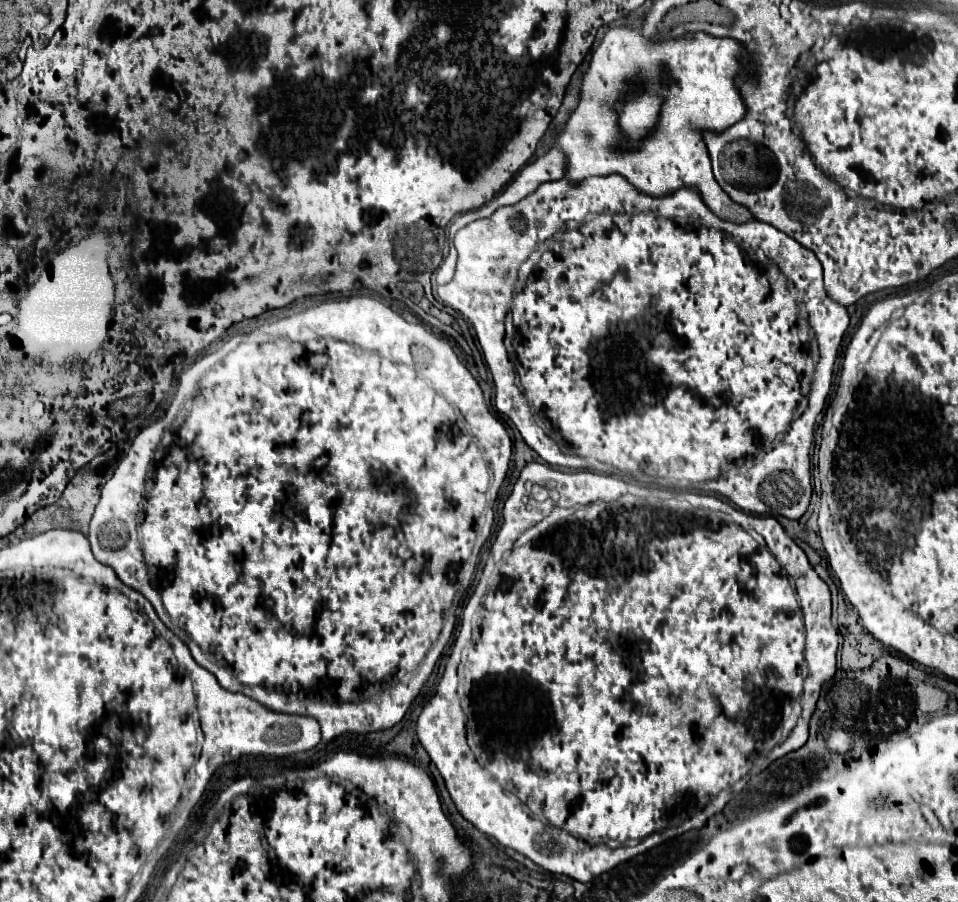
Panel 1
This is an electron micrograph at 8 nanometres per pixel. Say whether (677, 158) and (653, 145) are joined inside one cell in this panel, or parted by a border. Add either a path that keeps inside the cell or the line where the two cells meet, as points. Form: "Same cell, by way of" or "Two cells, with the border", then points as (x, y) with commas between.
Same cell, by way of (666, 149)

